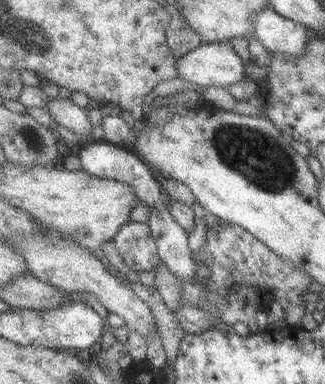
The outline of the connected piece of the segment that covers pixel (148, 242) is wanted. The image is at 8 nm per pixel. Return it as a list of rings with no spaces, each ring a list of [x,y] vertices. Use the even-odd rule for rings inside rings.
[[[131,221],[125,224],[115,241],[128,264],[130,274],[150,272],[160,264],[157,241],[148,222]]]

